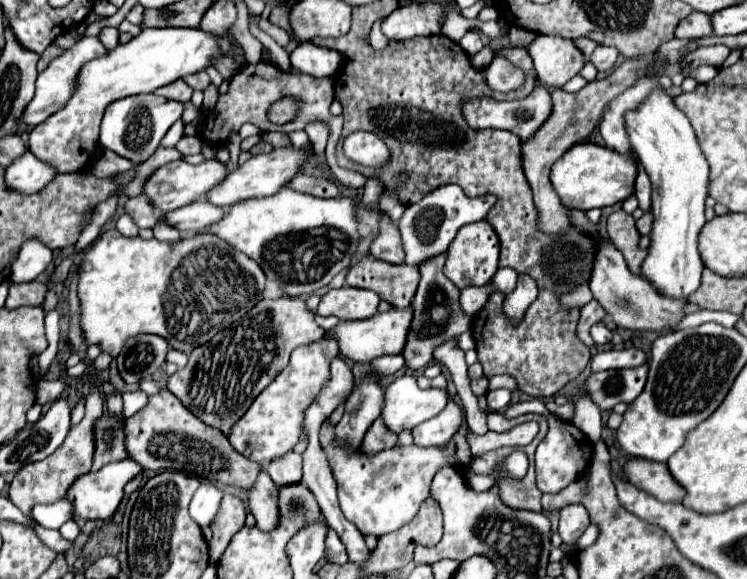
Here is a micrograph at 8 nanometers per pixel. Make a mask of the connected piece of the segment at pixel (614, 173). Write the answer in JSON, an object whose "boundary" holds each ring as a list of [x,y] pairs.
{"boundary":[[[582,142],[572,146],[562,158],[558,158],[550,170],[550,182],[554,192],[558,194],[562,206],[568,210],[592,210],[612,206],[622,202],[634,190],[634,174],[636,166],[626,156],[614,154],[614,150],[606,150],[606,146],[598,146],[592,142]]]}

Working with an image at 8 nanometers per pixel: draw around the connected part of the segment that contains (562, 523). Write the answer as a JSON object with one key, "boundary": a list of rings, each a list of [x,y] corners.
{"boundary":[[[566,506],[566,510],[560,510],[558,534],[566,546],[570,546],[570,556],[576,554],[576,542],[584,534],[584,530],[590,524],[588,510],[584,506]]]}

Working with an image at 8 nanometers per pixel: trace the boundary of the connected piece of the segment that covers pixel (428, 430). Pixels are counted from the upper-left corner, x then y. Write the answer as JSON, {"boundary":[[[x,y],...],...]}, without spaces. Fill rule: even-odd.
{"boundary":[[[448,398],[446,408],[442,410],[442,414],[418,424],[412,430],[414,436],[414,444],[416,446],[438,446],[438,448],[446,448],[446,444],[450,442],[450,438],[458,432],[460,424],[464,420],[464,410],[462,406]]]}

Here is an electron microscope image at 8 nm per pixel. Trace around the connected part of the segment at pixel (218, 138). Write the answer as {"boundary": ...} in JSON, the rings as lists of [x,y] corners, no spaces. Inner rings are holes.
{"boundary":[[[260,60],[258,64],[242,64],[242,68],[232,76],[228,92],[220,94],[214,110],[206,114],[206,120],[204,120],[204,124],[202,124],[200,132],[198,132],[200,134],[198,138],[210,142],[212,146],[222,146],[222,144],[228,142],[228,136],[232,132],[238,132],[240,126],[246,124],[246,122],[256,124],[264,132],[268,132],[268,130],[296,132],[296,130],[304,130],[310,122],[324,122],[330,128],[328,146],[326,146],[326,160],[328,160],[328,166],[330,166],[332,174],[346,188],[364,188],[366,178],[362,174],[344,170],[336,162],[334,150],[336,150],[336,144],[338,144],[338,138],[340,138],[340,132],[342,132],[342,116],[332,116],[328,112],[332,100],[334,100],[334,82],[332,82],[332,78],[314,78],[314,76],[308,76],[308,74],[282,72],[272,62],[264,62],[264,60]],[[284,96],[296,96],[296,98],[300,98],[302,106],[300,106],[300,114],[298,114],[298,118],[294,122],[278,126],[278,124],[272,124],[268,120],[266,112],[268,112],[268,108],[270,108],[272,102],[276,102],[276,100],[280,100]]]}

